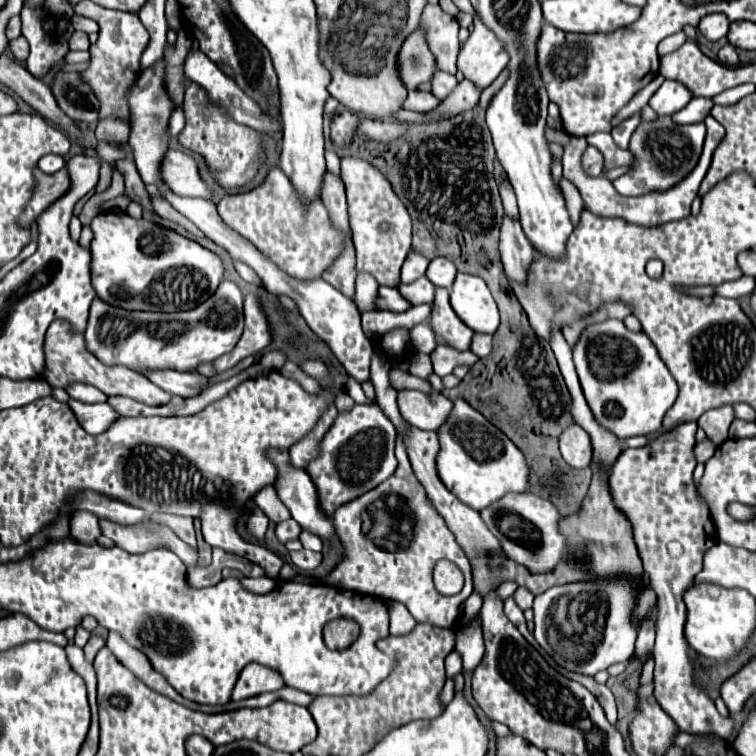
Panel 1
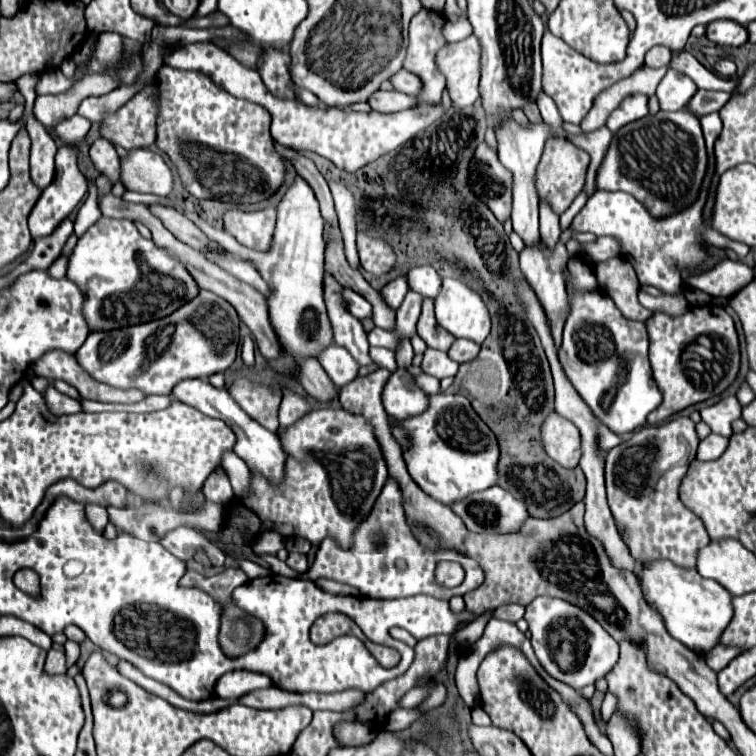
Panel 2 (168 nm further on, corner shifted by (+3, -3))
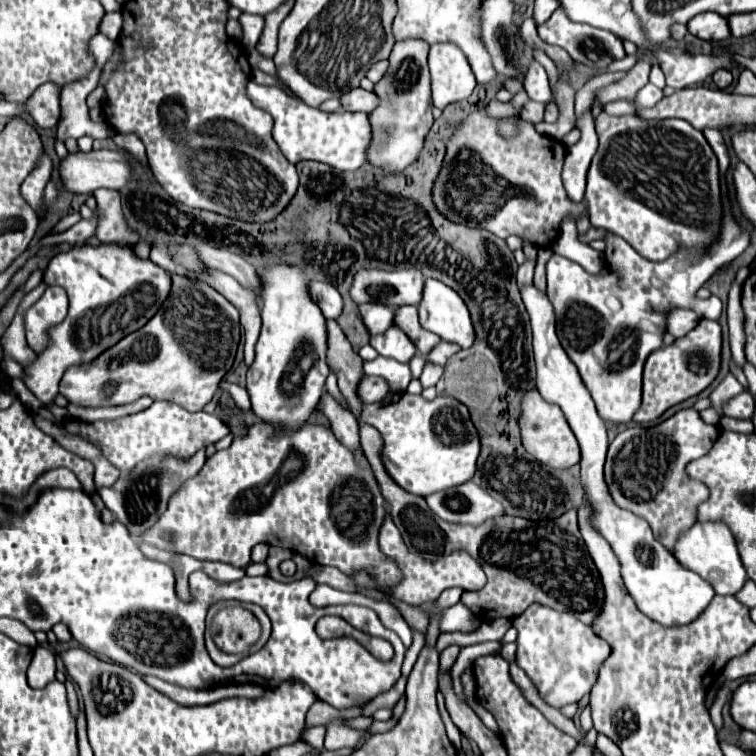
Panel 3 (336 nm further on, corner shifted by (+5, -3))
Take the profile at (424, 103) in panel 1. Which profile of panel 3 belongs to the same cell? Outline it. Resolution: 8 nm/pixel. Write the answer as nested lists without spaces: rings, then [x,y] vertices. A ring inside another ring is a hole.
[[[363,88],[357,90],[349,90],[349,94],[345,94],[345,98],[341,98],[341,104],[345,110],[349,112],[371,112],[379,106],[379,96],[375,92],[367,92]]]

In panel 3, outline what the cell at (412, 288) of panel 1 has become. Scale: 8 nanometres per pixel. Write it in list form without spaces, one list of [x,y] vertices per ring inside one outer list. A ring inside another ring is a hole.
[[[391,324],[383,334],[371,336],[371,342],[369,344],[381,356],[393,358],[397,362],[409,362],[413,358],[413,354],[417,352],[417,348],[409,340],[409,336],[397,324]]]

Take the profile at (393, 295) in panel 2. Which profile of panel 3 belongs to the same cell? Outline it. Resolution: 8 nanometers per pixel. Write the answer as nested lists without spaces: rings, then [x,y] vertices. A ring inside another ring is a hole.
[[[367,302],[367,304],[361,304],[359,310],[361,310],[363,322],[369,328],[369,332],[381,334],[387,330],[389,324],[393,324],[397,306],[389,306],[389,304],[381,304],[381,302]]]

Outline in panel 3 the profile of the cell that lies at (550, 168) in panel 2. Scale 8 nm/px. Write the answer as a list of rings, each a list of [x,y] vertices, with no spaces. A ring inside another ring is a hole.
[[[485,110],[473,112],[449,138],[449,152],[443,162],[443,170],[437,178],[437,186],[433,188],[433,198],[437,202],[437,208],[443,214],[449,214],[455,222],[461,222],[461,216],[467,220],[473,220],[481,228],[493,232],[499,238],[507,238],[511,234],[525,236],[533,240],[537,246],[553,246],[555,238],[559,234],[561,220],[571,214],[579,218],[583,212],[583,204],[571,204],[567,198],[567,192],[561,182],[561,168],[565,162],[565,146],[549,136],[541,136],[533,124],[523,122],[517,114],[515,120],[519,122],[521,130],[519,136],[513,140],[505,140],[497,134],[497,120],[487,118]]]

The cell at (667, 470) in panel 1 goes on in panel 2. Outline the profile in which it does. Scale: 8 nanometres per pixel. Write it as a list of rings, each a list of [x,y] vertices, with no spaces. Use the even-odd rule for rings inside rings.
[[[679,416],[661,426],[643,426],[629,440],[621,442],[607,454],[605,458],[607,502],[617,526],[625,530],[625,542],[637,562],[665,558],[683,568],[695,568],[697,550],[709,544],[709,536],[703,522],[683,506],[677,494],[681,478],[685,476],[691,460],[697,454],[697,446],[699,446],[699,436],[695,432],[695,422],[691,418]]]

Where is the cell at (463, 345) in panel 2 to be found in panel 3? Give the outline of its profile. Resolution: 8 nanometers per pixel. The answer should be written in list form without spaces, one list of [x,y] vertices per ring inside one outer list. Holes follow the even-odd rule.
[[[441,342],[435,350],[433,350],[433,354],[429,354],[427,358],[431,360],[431,362],[435,362],[435,364],[441,364],[441,366],[445,366],[445,362],[455,354],[455,352],[459,352],[461,350],[461,346],[457,346],[457,344],[451,344],[451,342]]]

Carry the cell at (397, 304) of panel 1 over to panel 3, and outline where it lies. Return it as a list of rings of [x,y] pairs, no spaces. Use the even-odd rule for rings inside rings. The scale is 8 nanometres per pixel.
[[[313,282],[313,298],[317,298],[327,320],[337,320],[343,312],[343,298],[329,282]]]

